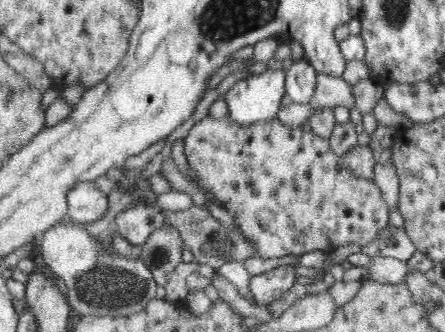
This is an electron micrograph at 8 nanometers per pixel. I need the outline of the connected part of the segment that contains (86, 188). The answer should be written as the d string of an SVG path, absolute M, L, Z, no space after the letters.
M94 181L74 185L67 194L66 220L74 224L88 224L105 216L109 196L100 191Z

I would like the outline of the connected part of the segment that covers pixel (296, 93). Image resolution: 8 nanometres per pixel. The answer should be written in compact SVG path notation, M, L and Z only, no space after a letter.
M305 60L293 63L285 72L285 93L293 103L307 103L316 90L315 68Z

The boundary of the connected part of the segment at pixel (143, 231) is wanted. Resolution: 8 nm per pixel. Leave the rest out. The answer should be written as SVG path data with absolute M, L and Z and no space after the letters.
M136 202L134 206L119 211L114 216L113 229L130 244L144 244L146 239L164 223L165 218L158 207L150 202Z

